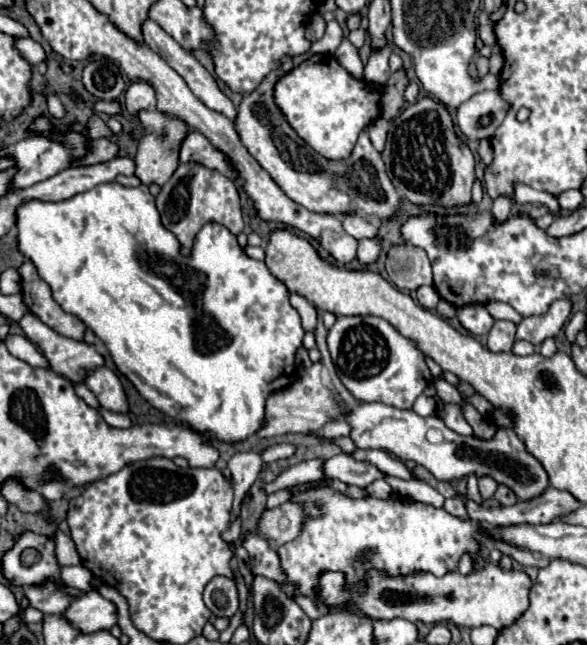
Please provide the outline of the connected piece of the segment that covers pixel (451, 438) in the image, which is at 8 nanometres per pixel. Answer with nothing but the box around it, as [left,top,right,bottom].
[344,403,548,499]

